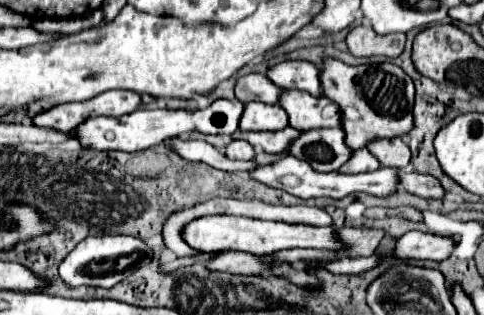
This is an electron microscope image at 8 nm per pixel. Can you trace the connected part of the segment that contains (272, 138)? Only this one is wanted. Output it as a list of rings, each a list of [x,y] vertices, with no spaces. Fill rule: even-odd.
[[[285,127],[283,131],[275,131],[275,133],[243,133],[243,131],[235,131],[233,139],[247,139],[255,149],[263,149],[265,153],[277,153],[277,155],[287,155],[287,147],[291,145],[291,139],[297,139],[301,135],[301,131],[295,131],[293,127]]]

